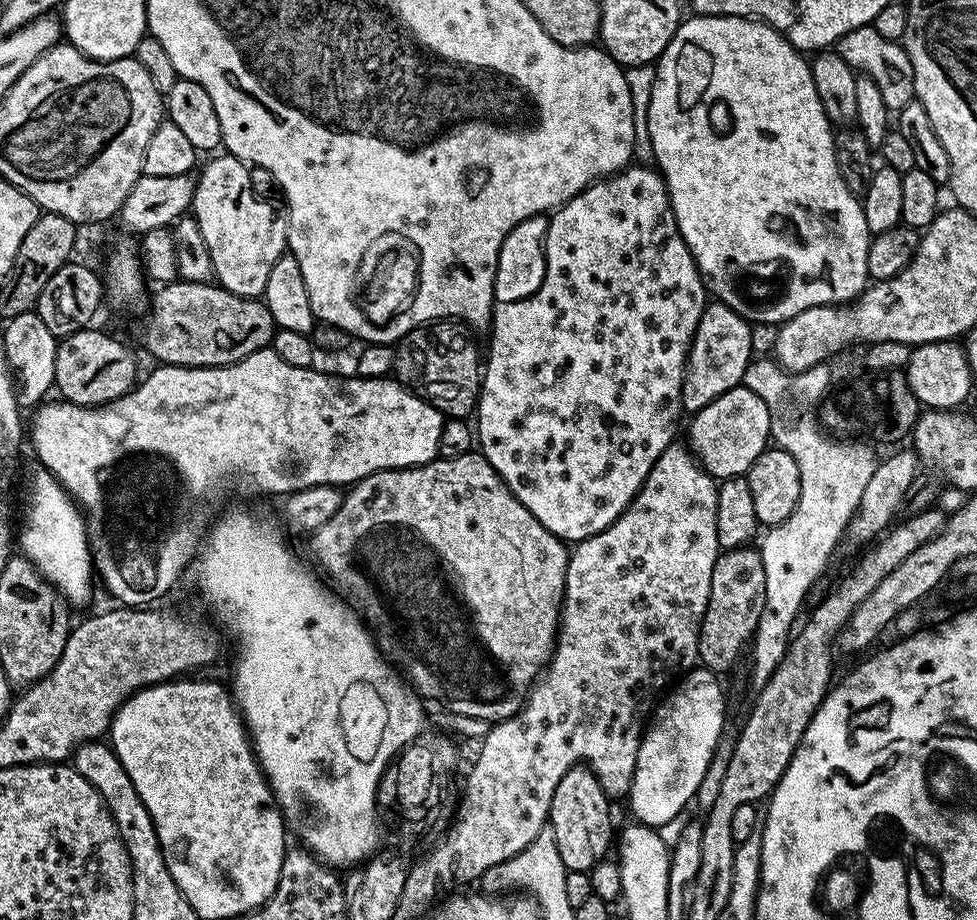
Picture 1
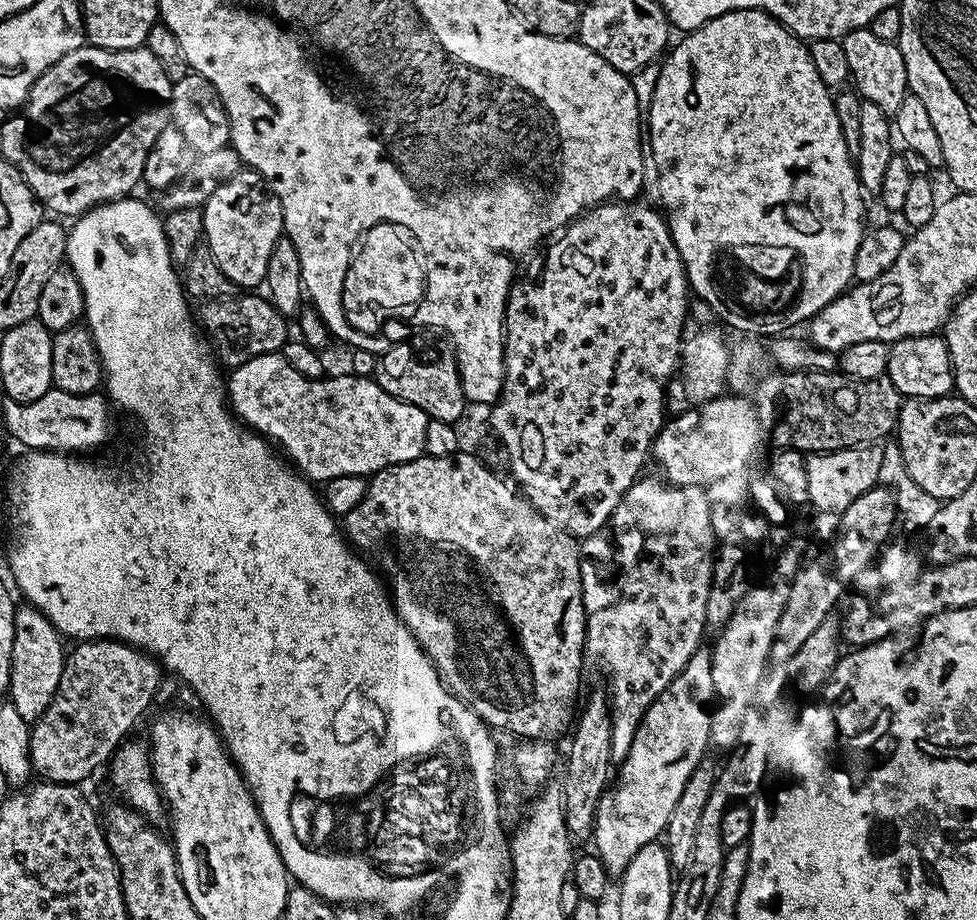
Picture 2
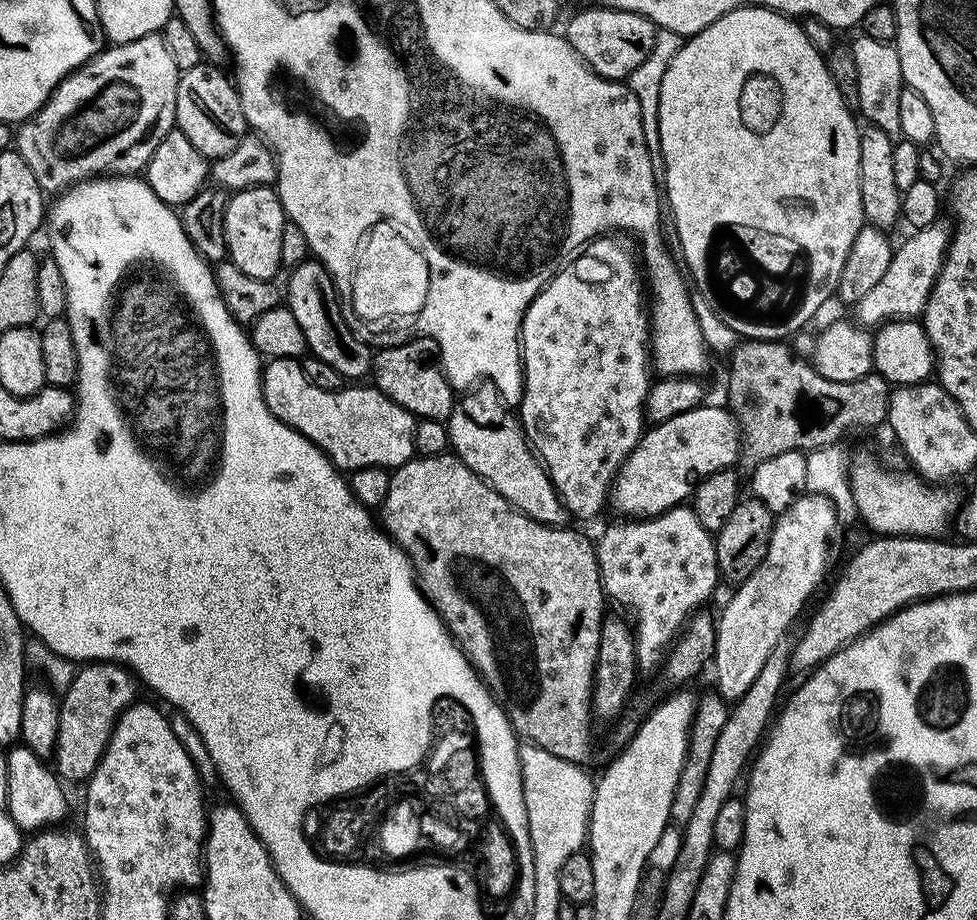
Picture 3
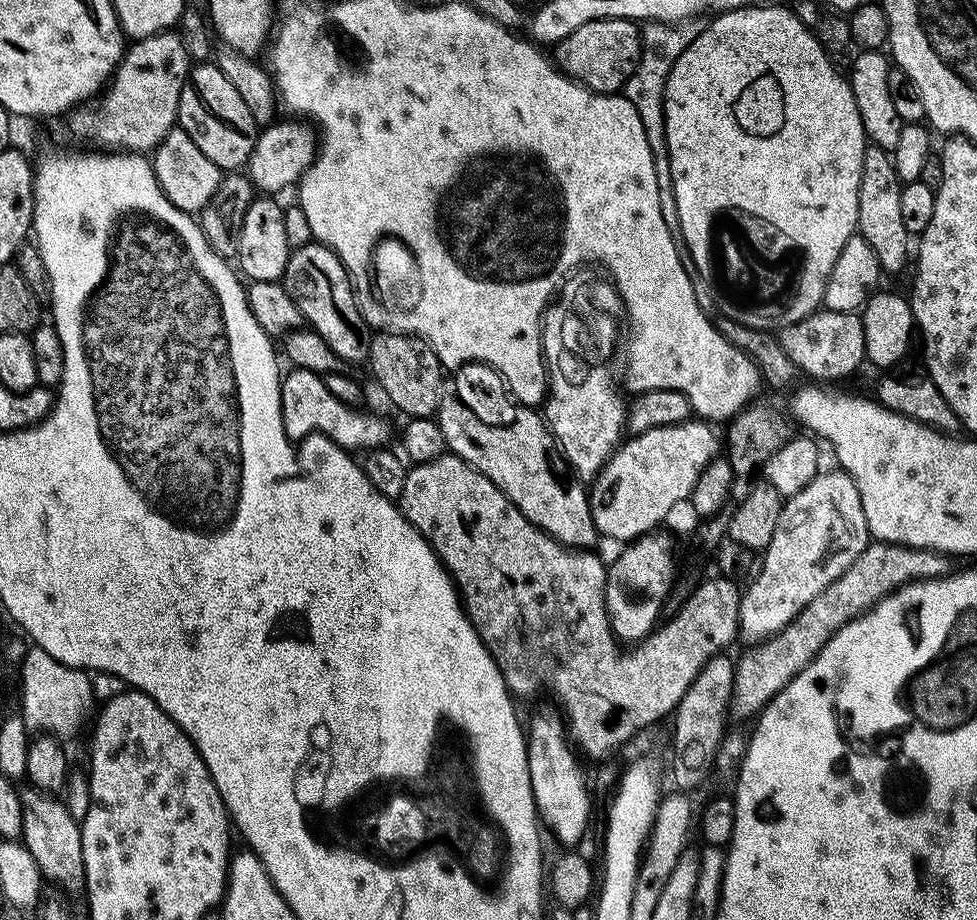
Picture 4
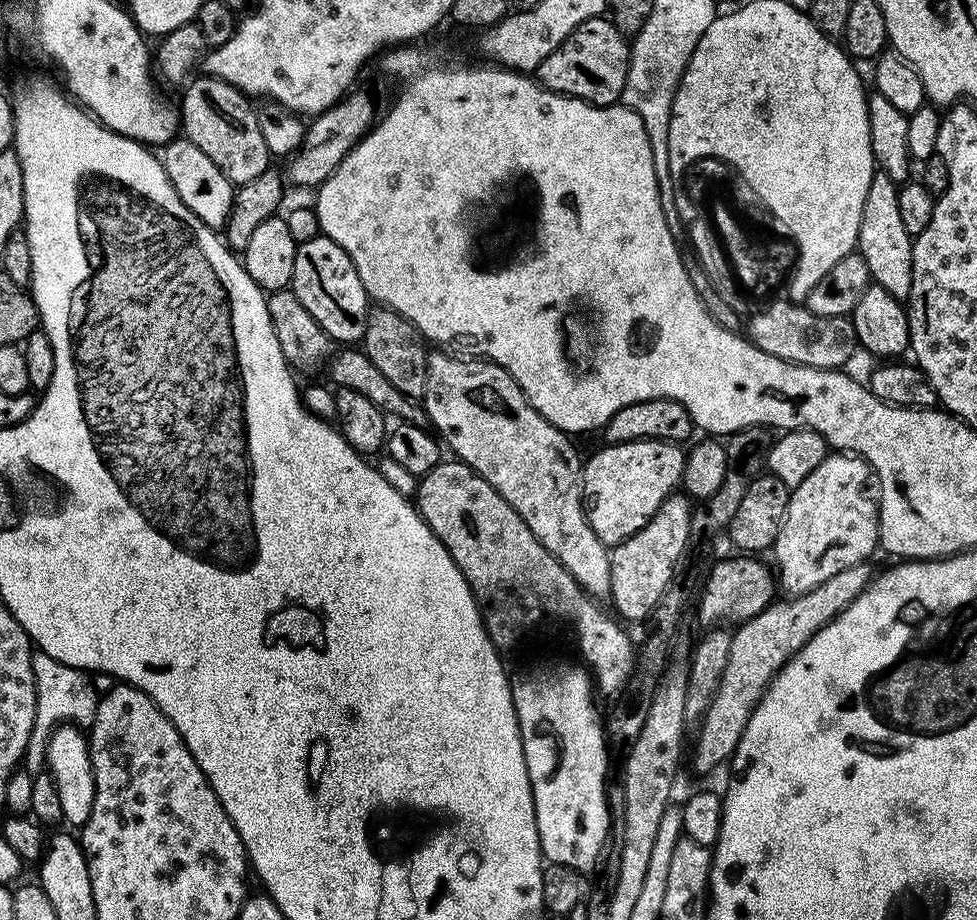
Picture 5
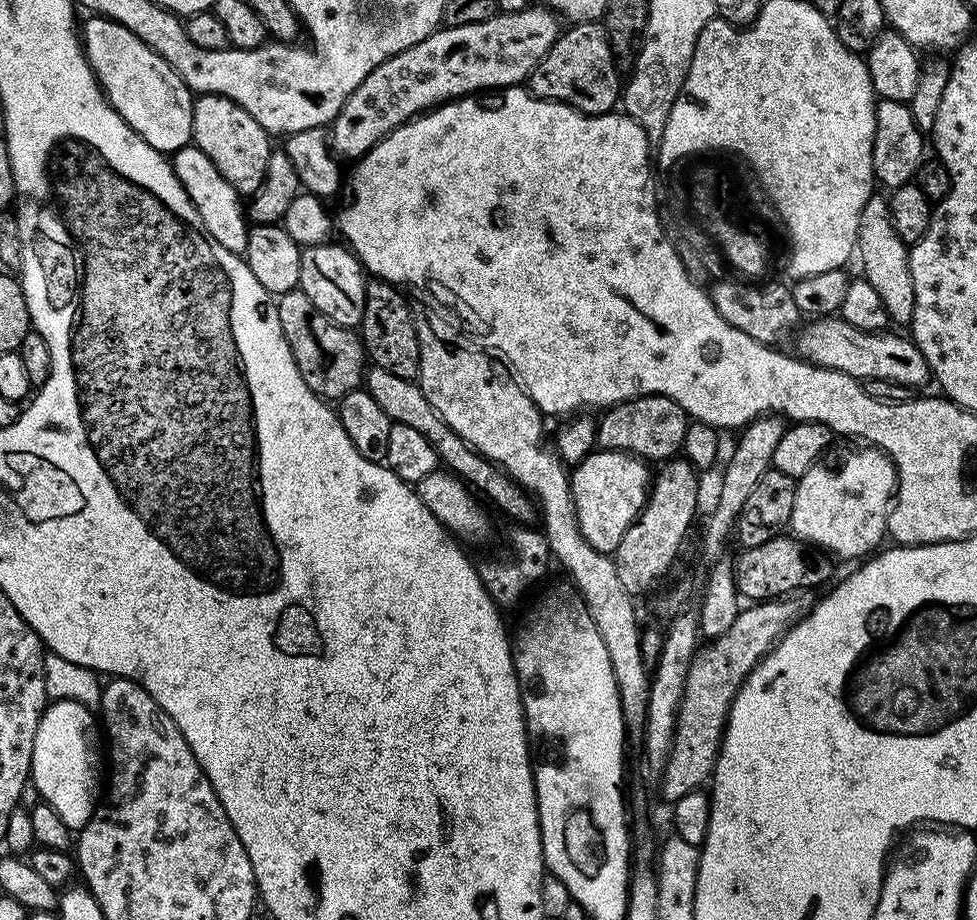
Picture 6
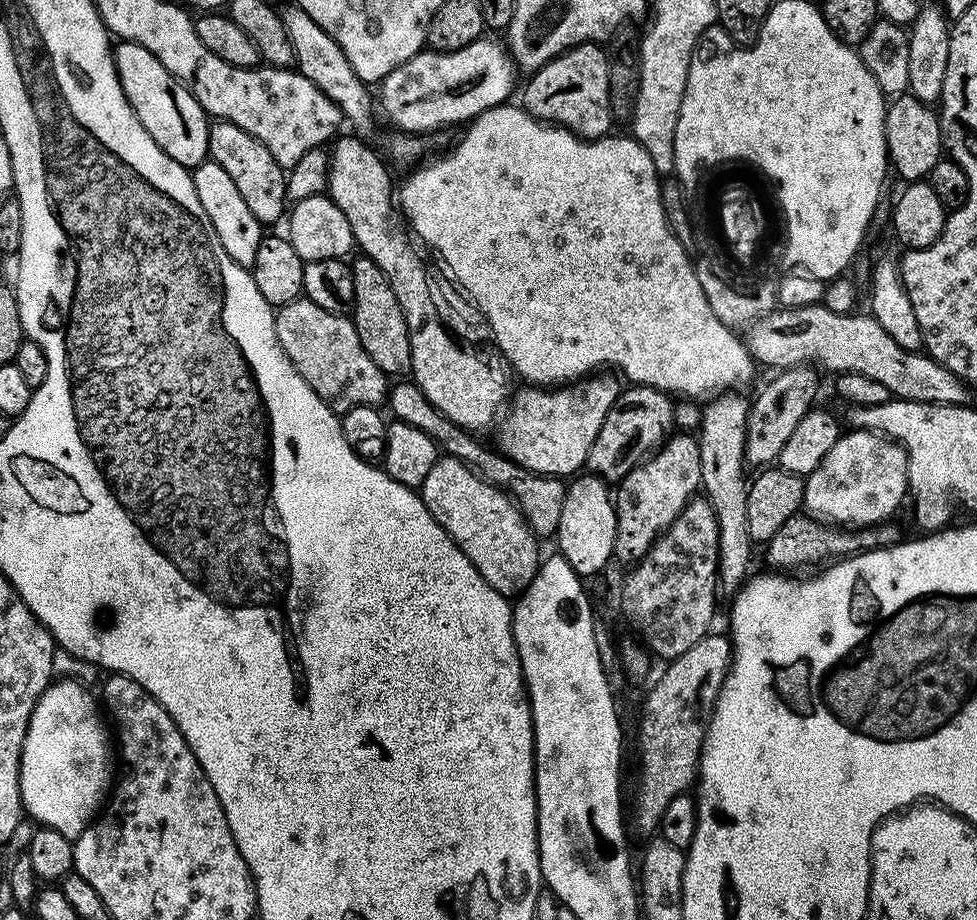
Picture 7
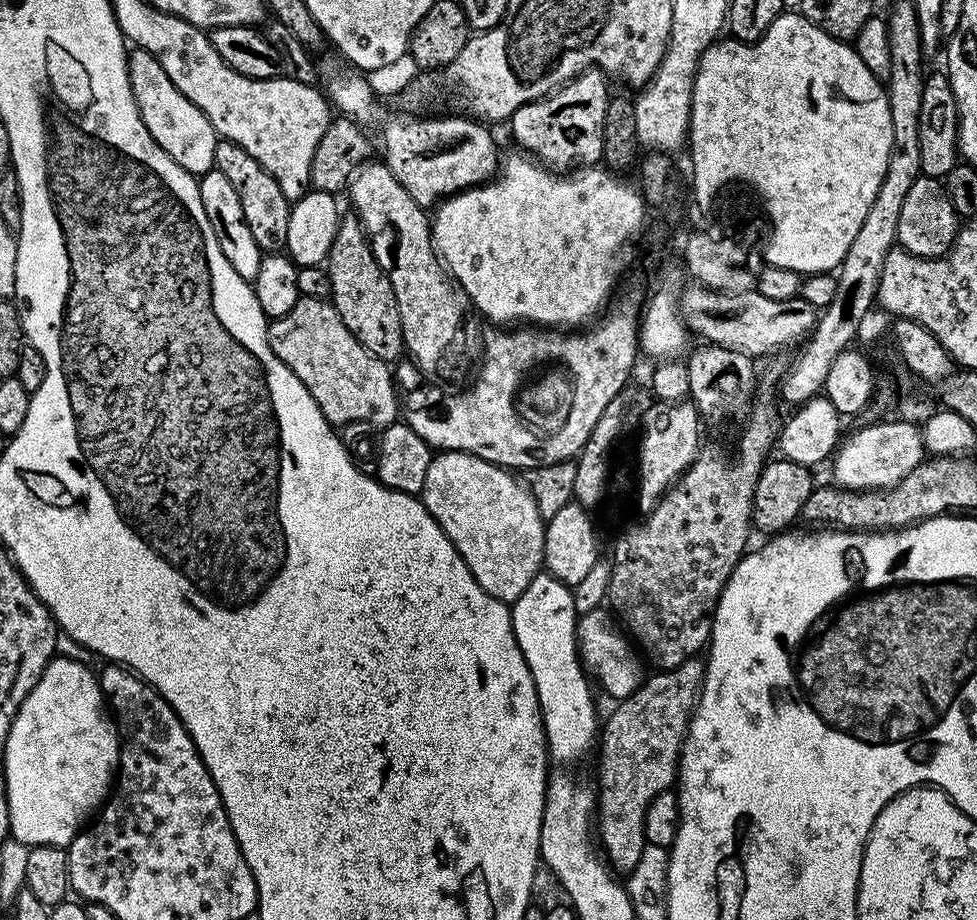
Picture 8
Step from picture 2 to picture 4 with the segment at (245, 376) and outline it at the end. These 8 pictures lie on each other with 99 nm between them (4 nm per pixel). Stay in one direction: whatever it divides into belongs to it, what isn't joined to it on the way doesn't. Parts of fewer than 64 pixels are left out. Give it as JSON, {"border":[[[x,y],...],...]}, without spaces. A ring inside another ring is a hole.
{"border":[[[293,367],[292,373],[283,377],[280,385],[280,405],[284,419],[284,431],[289,441],[299,442],[306,436],[319,434],[330,438],[339,448],[349,453],[383,448],[389,443],[392,428],[380,416],[372,412],[359,412],[359,407],[338,402],[330,390],[326,390],[324,377],[305,368]],[[364,448],[364,449],[363,449]]]}

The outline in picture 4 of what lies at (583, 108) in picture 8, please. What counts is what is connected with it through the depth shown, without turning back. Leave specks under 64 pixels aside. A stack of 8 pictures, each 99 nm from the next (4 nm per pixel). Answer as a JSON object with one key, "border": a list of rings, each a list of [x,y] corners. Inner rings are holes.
{"border":[[[631,20],[586,22],[586,26],[578,26],[574,34],[555,45],[554,63],[565,76],[585,84],[591,92],[619,93],[640,61],[640,34],[641,29]]]}

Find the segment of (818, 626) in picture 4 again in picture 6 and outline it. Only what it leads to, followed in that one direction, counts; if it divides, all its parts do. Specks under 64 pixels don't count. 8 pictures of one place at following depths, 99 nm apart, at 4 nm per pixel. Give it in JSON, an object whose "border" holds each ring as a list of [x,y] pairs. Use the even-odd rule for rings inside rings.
{"border":[[[801,590],[775,600],[765,600],[745,607],[734,618],[734,623],[726,634],[715,637],[711,642],[699,649],[689,664],[688,677],[685,680],[685,690],[682,694],[680,708],[677,710],[676,729],[673,732],[672,749],[669,750],[668,760],[664,764],[664,796],[668,802],[675,802],[687,792],[703,789],[711,781],[712,771],[716,769],[716,759],[720,753],[720,742],[724,739],[724,727],[728,725],[728,711],[732,708],[732,700],[744,684],[744,679],[756,669],[764,655],[780,640],[781,636],[792,625],[803,620],[812,610],[812,605],[818,599],[812,590]]]}

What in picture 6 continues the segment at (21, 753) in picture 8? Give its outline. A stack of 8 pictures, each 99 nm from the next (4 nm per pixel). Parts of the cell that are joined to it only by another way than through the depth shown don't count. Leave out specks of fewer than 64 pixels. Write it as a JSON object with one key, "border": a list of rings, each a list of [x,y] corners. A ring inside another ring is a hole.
{"border":[[[58,700],[49,703],[44,709],[38,722],[38,734],[34,734],[30,781],[37,788],[39,799],[58,810],[58,818],[62,818],[62,822],[66,822],[66,826],[73,830],[88,825],[88,819],[98,804],[96,768],[92,765],[96,728],[98,732],[98,720],[93,709],[76,701]]]}

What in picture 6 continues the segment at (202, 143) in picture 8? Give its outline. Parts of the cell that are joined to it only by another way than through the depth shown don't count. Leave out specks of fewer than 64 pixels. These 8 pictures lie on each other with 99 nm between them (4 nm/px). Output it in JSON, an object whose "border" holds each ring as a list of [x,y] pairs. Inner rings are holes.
{"border":[[[95,14],[87,17],[88,21],[82,24],[82,43],[84,46],[84,56],[90,62],[92,72],[96,76],[96,81],[103,88],[105,96],[114,106],[114,110],[123,120],[132,127],[154,150],[165,154],[174,154],[178,150],[189,147],[192,144],[192,131],[194,130],[194,114],[192,113],[192,101],[194,93],[188,89],[174,74],[174,70],[163,60],[156,51],[138,34],[130,34],[126,26],[118,22],[108,20],[104,16]]]}

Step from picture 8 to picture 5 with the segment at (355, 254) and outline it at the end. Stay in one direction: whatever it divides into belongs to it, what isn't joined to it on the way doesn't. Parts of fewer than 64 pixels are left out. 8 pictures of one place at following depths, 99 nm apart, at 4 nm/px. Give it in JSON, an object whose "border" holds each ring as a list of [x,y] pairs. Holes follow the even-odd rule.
{"border":[[[373,307],[368,314],[362,350],[370,358],[370,362],[378,366],[378,371],[382,373],[382,378],[386,378],[386,382],[391,382],[397,390],[402,390],[402,394],[412,400],[423,401],[429,349],[419,330],[406,317],[392,308]]]}

